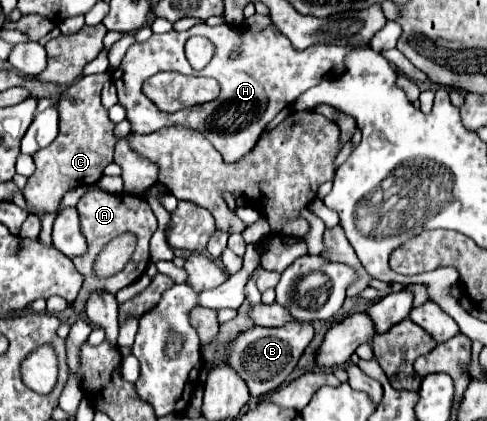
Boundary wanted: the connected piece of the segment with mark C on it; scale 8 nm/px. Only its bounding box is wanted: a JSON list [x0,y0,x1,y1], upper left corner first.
[23,73,119,211]

